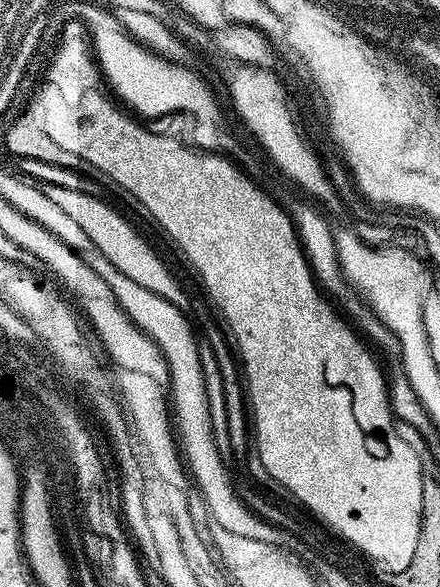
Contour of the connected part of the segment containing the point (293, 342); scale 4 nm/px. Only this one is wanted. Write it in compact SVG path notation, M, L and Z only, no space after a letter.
M67 22L57 40L56 49L58 52L55 53L54 60L46 71L46 80L43 83L41 81L29 106L29 118L34 118L34 127L47 134L52 141L76 153L76 156L84 161L90 162L93 169L106 173L111 184L119 183L128 194L135 195L146 206L147 213L174 238L175 245L186 254L187 261L194 266L195 273L202 278L202 283L206 286L211 301L214 302L211 304L217 311L224 313L228 325L232 325L232 333L236 333L237 354L240 356L240 367L244 372L248 407L254 420L252 438L258 446L255 447L256 454L260 457L264 469L272 476L279 488L287 487L290 490L289 494L302 501L308 512L317 517L325 517L328 523L334 523L341 538L355 543L363 554L367 555L371 552L378 555L382 563L390 563L394 567L406 566L416 550L417 537L420 536L420 517L422 516L420 497L424 468L418 460L417 453L414 452L413 445L408 440L401 439L397 429L394 428L396 416L390 409L386 377L379 360L371 354L367 344L359 338L354 328L346 320L330 315L326 303L322 303L322 299L314 295L314 287L310 287L310 275L306 275L306 267L302 267L302 256L298 255L298 248L293 247L294 235L290 235L290 226L286 224L286 219L282 219L282 215L278 215L278 211L274 211L274 207L270 207L270 203L266 203L266 199L262 199L262 195L258 195L258 191L254 191L254 187L250 187L250 183L246 183L246 179L242 179L242 175L238 175L238 171L234 171L230 163L222 163L222 159L203 161L192 159L186 151L181 151L181 148L176 148L176 144L170 143L170 139L154 139L154 135L146 135L146 131L138 133L138 127L130 123L130 114L119 106L115 96L108 90L107 81L103 78L102 70L92 50L90 36L83 33L82 27L74 27Z

